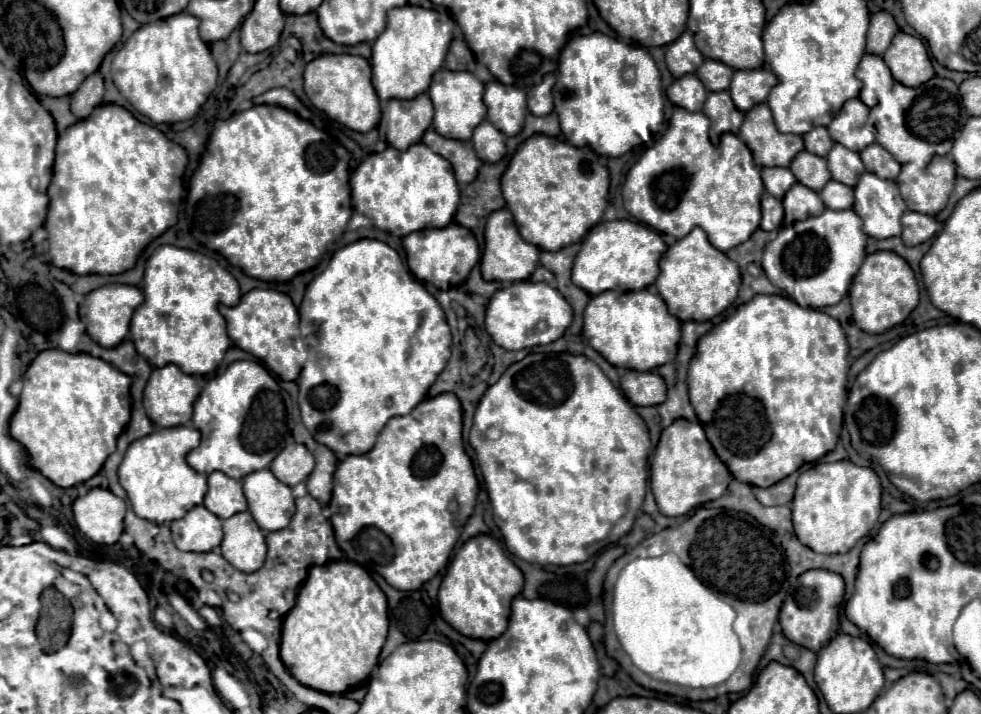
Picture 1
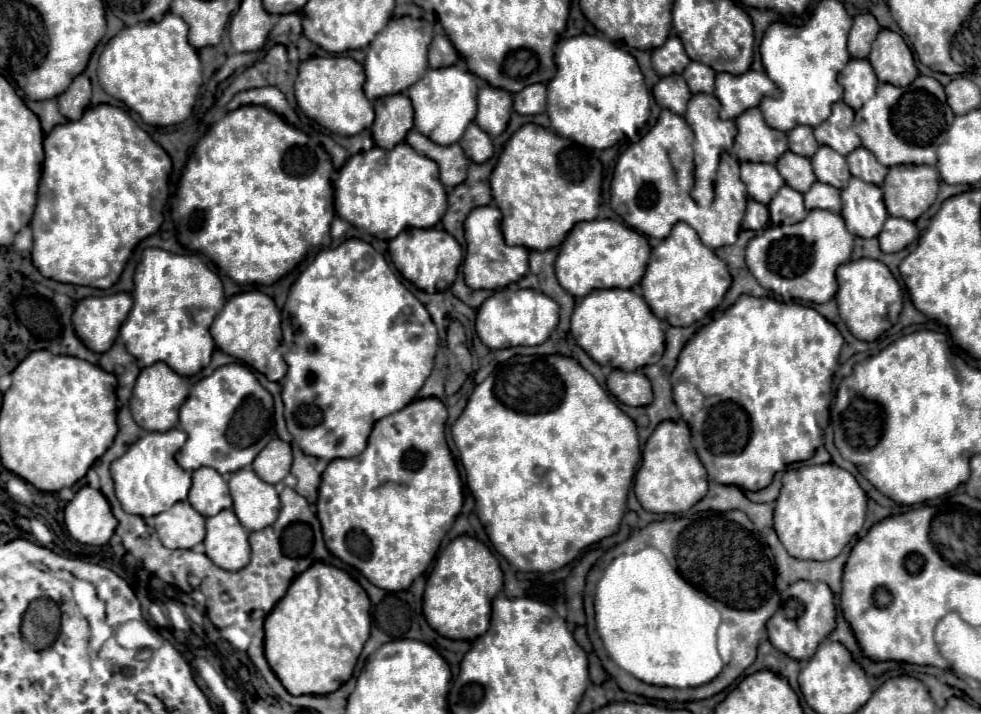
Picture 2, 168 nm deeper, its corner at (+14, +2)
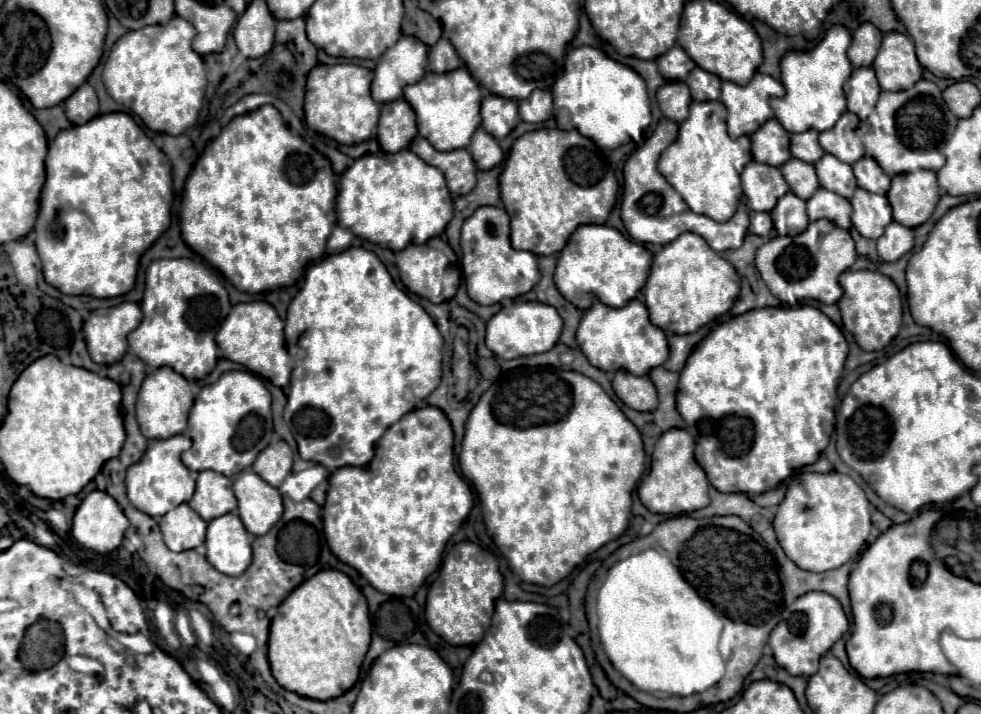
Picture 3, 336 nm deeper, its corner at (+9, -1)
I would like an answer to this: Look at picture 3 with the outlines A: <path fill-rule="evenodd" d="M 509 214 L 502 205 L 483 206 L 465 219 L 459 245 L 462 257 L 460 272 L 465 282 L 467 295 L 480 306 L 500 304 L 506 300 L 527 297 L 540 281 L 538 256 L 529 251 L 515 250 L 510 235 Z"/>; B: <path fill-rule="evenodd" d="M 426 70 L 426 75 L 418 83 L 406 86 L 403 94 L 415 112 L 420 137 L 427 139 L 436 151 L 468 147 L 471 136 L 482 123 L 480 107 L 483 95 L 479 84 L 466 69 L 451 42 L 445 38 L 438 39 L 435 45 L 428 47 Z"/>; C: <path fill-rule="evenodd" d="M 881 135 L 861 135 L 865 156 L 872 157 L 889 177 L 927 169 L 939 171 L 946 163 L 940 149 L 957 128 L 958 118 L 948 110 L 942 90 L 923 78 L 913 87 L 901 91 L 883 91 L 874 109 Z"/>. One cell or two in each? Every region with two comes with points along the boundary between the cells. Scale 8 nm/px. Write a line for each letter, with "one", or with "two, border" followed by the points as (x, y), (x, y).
A: one
B: two, border (463, 66), (461, 65), (452, 70), (439, 73), (427, 71)
C: one

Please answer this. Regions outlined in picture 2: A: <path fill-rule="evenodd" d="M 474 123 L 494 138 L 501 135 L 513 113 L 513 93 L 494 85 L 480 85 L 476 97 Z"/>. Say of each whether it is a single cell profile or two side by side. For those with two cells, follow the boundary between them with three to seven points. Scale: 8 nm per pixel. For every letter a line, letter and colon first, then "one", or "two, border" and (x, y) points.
A: one

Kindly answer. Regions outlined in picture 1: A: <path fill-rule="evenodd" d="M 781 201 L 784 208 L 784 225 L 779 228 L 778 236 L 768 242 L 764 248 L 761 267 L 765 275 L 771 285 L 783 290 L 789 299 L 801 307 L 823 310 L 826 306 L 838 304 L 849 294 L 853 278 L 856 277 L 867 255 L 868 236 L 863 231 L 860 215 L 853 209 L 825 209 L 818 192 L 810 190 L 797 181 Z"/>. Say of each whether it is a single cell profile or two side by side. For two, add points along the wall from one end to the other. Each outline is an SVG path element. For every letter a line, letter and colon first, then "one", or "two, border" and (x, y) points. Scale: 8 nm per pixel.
A: two, border (824, 208), (816, 215), (784, 225)

